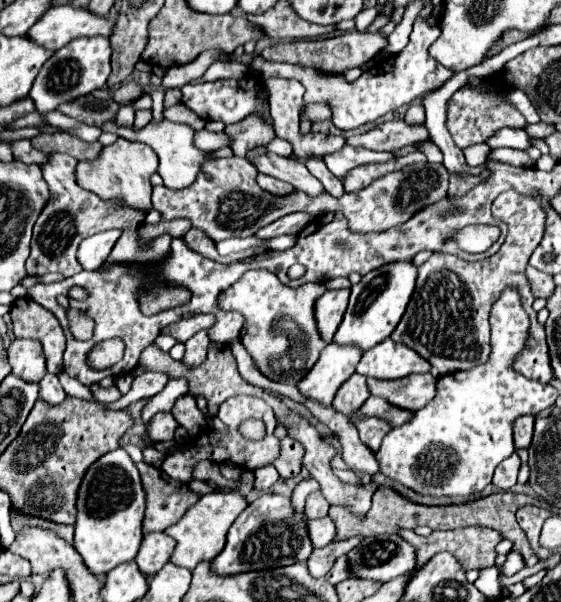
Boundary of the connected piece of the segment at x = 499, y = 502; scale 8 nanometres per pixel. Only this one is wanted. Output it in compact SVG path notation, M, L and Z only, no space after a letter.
M378 488L372 498L372 506L368 514L356 516L350 508L344 506L332 506L330 518L336 522L338 536L336 540L346 540L350 536L378 536L378 534L396 534L400 528L416 528L416 526L430 526L432 530L454 530L464 526L488 526L492 530L498 530L504 538L514 542L516 552L524 556L526 566L534 566L538 562L538 556L532 552L528 538L524 536L522 528L516 522L516 510L524 504L534 504L534 498L528 498L528 494L518 494L512 490L496 492L472 502L464 504L448 504L448 506L422 506L414 504L412 500L400 496L394 488Z

